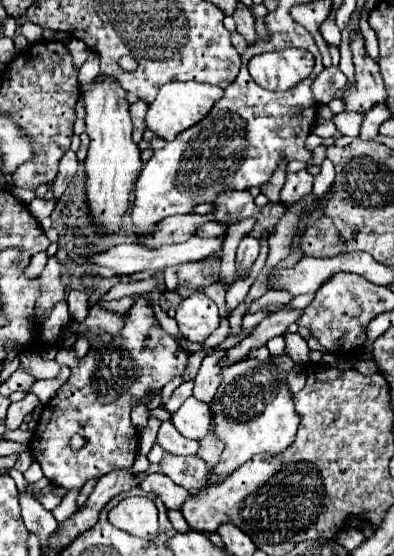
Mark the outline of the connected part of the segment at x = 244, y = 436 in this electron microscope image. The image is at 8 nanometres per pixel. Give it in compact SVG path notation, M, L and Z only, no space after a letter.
M244 359L220 373L220 387L212 397L212 425L216 437L224 443L220 461L210 469L210 475L226 479L234 469L250 461L254 455L280 455L296 437L298 415L292 405L292 393L286 385L286 373L272 359Z

